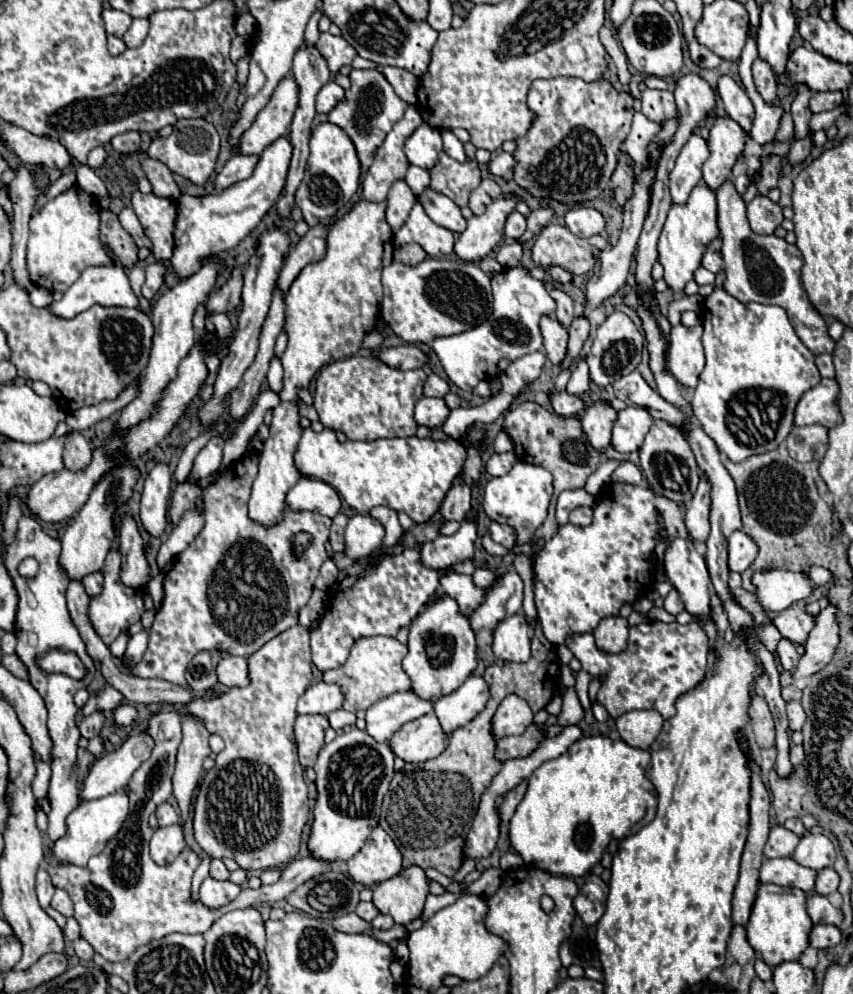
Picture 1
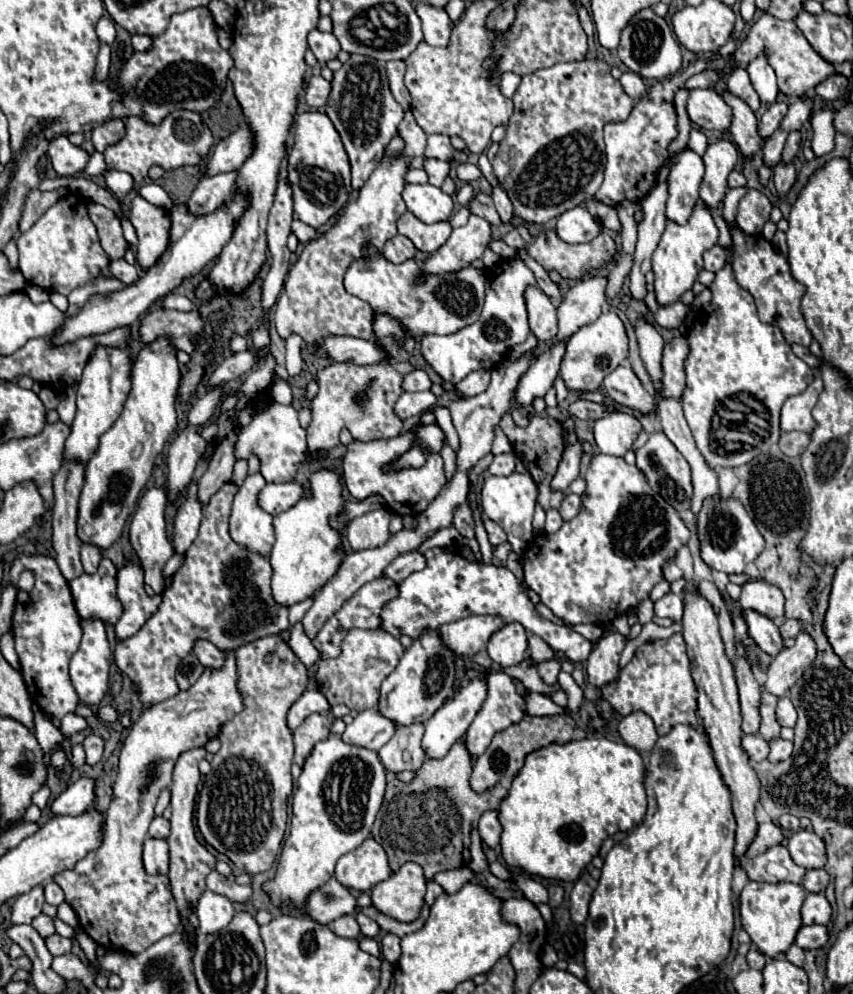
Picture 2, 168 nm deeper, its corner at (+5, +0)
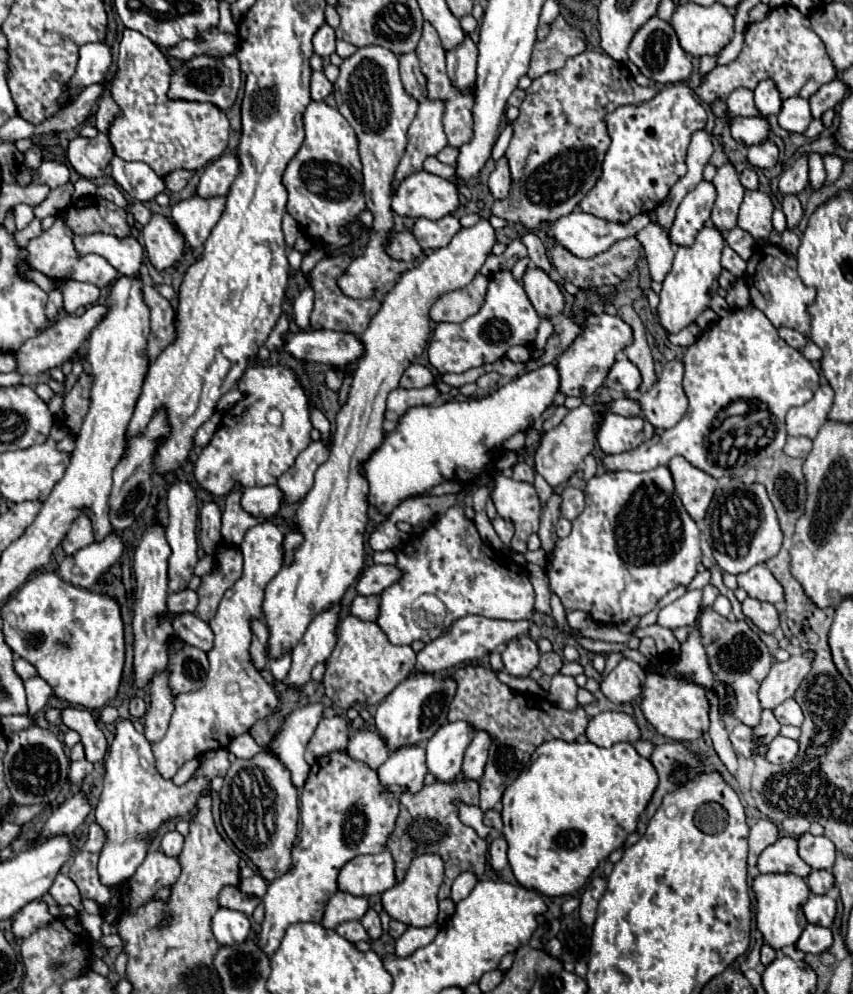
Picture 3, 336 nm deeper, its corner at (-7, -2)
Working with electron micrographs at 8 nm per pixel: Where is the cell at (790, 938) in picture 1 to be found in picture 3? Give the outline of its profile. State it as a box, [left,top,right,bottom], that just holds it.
[752,873,810,951]

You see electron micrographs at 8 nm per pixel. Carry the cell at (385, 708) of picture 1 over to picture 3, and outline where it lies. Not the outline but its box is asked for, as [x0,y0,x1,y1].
[348,727,390,769]

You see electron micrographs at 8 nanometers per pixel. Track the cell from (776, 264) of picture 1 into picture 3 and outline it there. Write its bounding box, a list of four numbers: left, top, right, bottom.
[746,243,816,335]

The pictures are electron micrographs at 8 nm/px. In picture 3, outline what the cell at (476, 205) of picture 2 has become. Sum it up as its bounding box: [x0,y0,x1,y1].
[490,51,656,231]

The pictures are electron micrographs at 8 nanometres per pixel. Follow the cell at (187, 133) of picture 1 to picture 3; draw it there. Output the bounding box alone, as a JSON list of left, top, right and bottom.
[108,29,228,177]

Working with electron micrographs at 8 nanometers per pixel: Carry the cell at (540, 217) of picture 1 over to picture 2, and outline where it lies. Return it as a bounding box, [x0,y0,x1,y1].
[504,225,532,249]

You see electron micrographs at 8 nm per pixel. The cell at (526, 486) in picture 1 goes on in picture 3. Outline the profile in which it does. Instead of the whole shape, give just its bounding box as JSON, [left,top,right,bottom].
[492,471,542,565]

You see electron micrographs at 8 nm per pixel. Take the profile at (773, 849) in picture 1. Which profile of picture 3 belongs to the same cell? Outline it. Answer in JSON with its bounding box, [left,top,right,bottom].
[748,819,778,865]

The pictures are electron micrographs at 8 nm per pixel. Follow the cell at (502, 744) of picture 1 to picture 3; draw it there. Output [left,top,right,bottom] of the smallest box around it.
[448,665,588,809]

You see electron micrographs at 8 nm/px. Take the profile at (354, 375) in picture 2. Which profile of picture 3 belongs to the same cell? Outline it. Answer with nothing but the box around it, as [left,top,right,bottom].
[278,441,328,503]

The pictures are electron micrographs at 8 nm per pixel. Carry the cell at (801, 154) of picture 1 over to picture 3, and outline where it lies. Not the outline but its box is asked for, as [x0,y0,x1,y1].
[782,195,802,229]

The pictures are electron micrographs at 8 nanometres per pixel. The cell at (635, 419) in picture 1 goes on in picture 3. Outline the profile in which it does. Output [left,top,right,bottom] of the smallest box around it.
[598,413,644,455]

